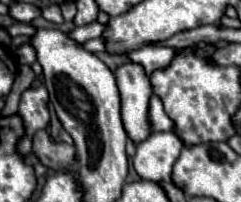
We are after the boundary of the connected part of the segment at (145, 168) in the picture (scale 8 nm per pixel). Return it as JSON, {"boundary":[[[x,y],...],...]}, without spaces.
{"boundary":[[[152,133],[136,147],[132,159],[136,173],[148,181],[172,181],[172,165],[182,145],[184,143],[174,133]]]}

